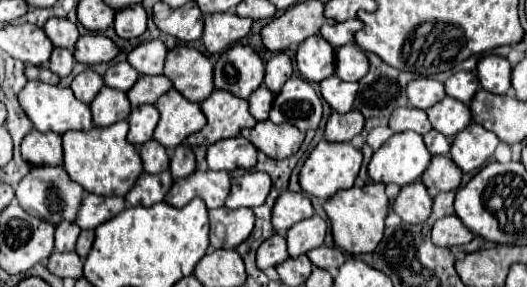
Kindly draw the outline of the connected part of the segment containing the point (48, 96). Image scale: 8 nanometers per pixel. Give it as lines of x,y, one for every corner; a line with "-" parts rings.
28,81
18,95
18,101
38,131
54,131
58,135
64,135
66,131
72,131
72,129
78,129
78,131
92,129
90,107
80,99
76,99
72,89
62,89
42,81
32,81
32,83

